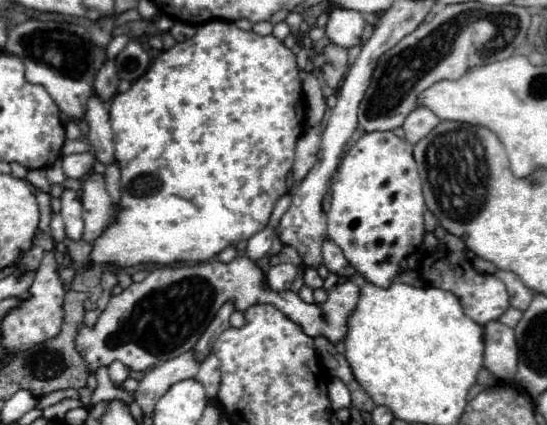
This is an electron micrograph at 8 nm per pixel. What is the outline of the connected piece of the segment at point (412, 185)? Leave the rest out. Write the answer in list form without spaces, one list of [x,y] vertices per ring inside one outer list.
[[[393,131],[365,133],[349,147],[331,177],[333,201],[327,213],[327,235],[333,239],[347,261],[367,281],[389,287],[399,275],[399,263],[423,241],[421,179],[413,161],[411,145]]]

